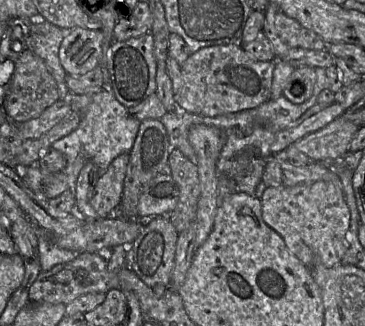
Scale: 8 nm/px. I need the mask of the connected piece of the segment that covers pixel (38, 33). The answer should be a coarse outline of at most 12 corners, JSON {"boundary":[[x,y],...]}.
{"boundary":[[30,18],[27,46],[45,62],[59,99],[70,91],[58,52],[65,30]]}

